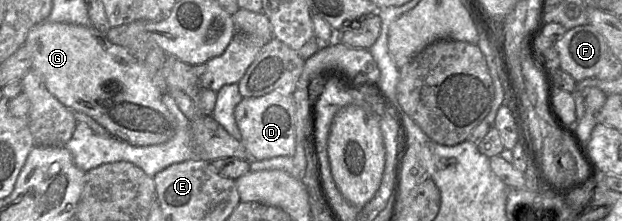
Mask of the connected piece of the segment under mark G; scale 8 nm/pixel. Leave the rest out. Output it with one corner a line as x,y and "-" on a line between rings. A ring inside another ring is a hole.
45,20
29,30
24,46
31,54
31,69
41,76
47,90
67,108
93,118
112,137
134,146
151,146
163,144
174,135
176,120
162,102
162,93
153,84
147,69
125,48
112,44
92,25

